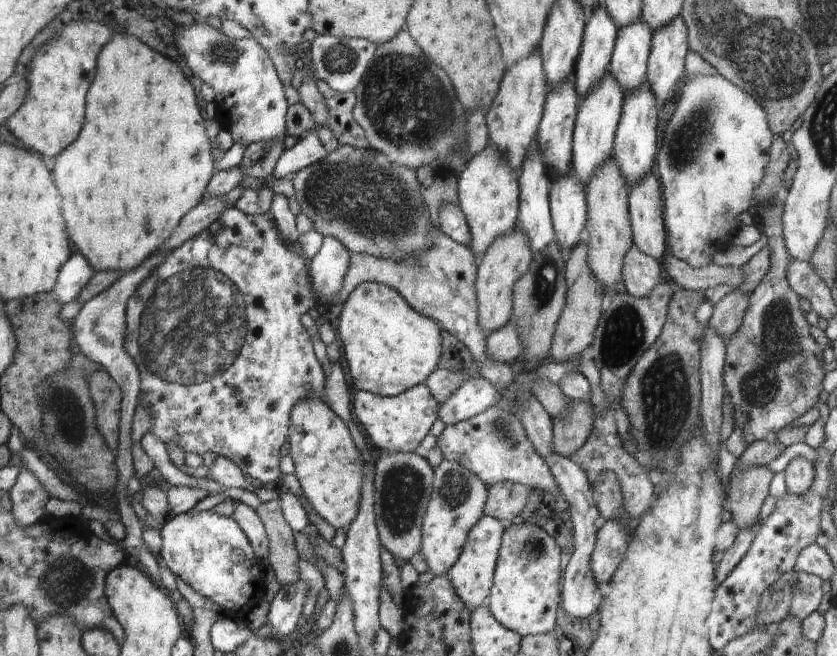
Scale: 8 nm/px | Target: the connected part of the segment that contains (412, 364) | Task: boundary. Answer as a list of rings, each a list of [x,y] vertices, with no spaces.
[[[379,282],[360,284],[338,312],[338,338],[344,346],[357,391],[393,397],[424,383],[439,368],[443,337],[434,319],[420,316],[392,287]]]

